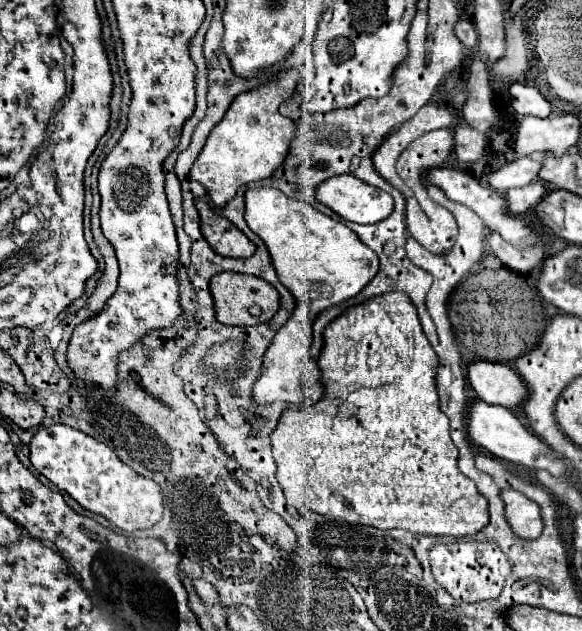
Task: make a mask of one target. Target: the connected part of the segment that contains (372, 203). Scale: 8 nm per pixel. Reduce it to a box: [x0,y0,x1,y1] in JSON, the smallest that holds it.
[315,174,393,224]

